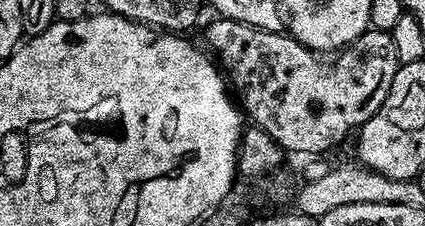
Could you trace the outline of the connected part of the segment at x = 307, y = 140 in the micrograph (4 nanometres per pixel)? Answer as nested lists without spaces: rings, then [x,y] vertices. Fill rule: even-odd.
[[[213,18],[210,22],[205,32],[205,44],[204,47],[219,61],[232,91],[239,97],[244,115],[248,119],[250,116],[254,120],[252,123],[264,130],[286,153],[325,154],[321,152],[343,143],[348,132],[356,133],[376,114],[379,106],[387,102],[391,82],[395,82],[395,74],[402,66],[399,54],[395,54],[392,32],[374,27],[355,38],[355,42],[341,49],[332,59],[323,58],[322,53],[311,51],[284,31],[268,32],[243,22],[220,18]]]

